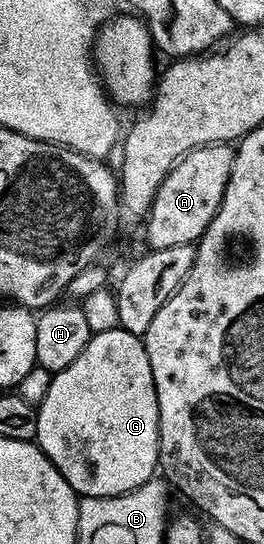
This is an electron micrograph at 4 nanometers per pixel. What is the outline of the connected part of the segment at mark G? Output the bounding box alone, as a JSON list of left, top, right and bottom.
[35,328,160,498]

